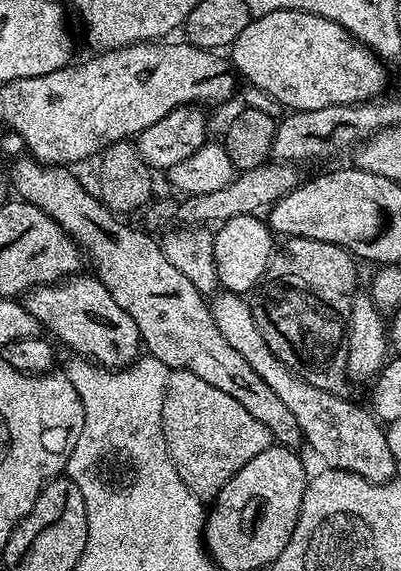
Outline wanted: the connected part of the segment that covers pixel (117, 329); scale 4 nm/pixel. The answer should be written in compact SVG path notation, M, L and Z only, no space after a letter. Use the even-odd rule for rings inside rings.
M80 272L45 286L34 286L22 295L23 306L44 331L52 334L47 333L52 339L60 338L76 355L89 356L104 368L130 366L141 354L137 324L133 324L133 316L109 296L109 288L87 274Z

